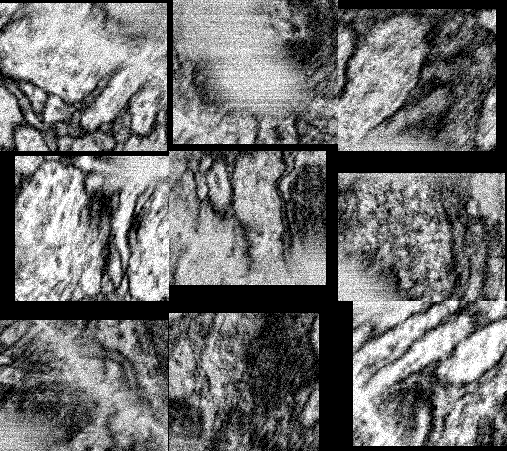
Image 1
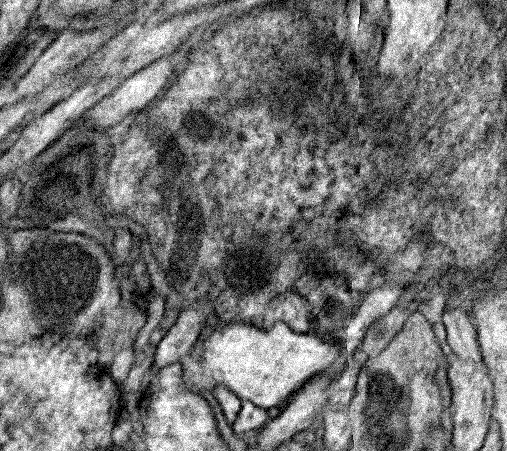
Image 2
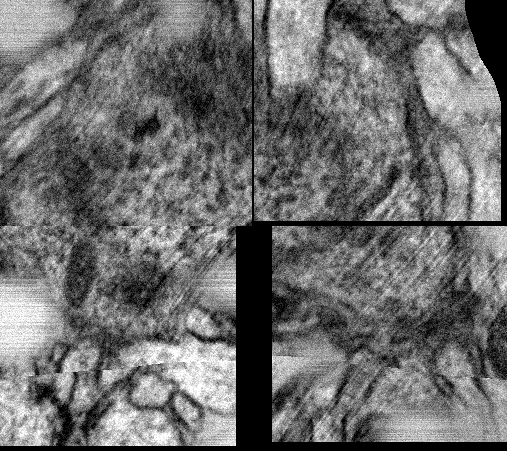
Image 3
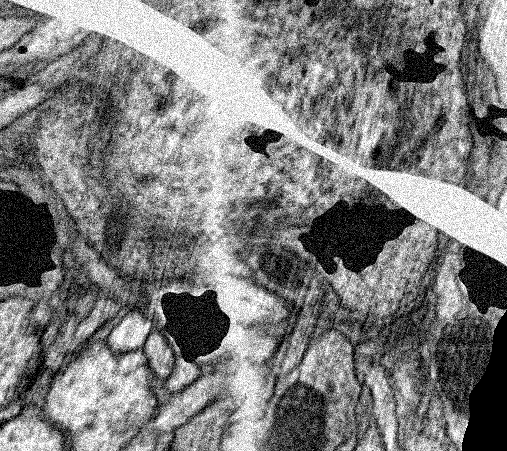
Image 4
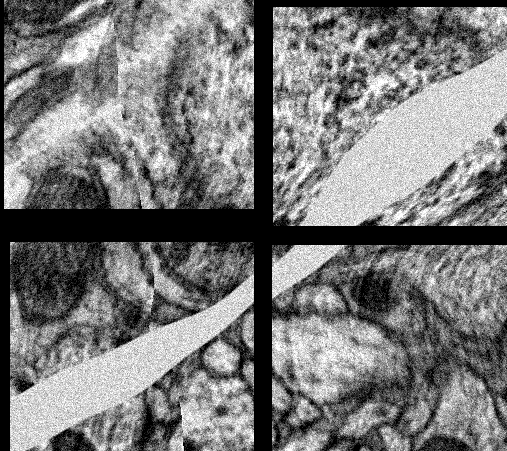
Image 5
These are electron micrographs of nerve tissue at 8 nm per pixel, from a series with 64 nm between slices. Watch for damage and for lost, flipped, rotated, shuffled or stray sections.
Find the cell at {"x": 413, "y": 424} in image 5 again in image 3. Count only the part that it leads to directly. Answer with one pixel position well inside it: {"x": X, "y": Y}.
{"x": 364, "y": 373}

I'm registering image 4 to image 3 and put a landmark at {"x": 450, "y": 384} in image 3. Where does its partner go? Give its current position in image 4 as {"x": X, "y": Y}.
{"x": 364, "y": 373}

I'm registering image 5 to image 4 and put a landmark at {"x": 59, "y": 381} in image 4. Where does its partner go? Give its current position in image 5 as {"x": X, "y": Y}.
{"x": 174, "y": 431}

